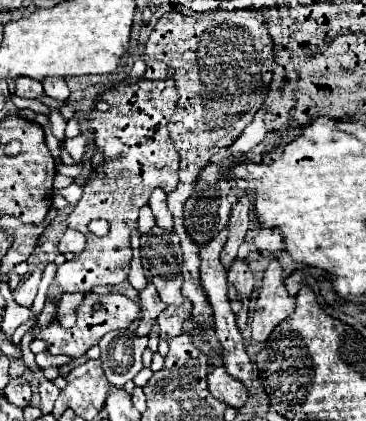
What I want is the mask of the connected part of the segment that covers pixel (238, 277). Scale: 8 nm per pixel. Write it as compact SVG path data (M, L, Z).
M235 259L235 263L229 269L229 301L231 309L237 317L237 327L243 331L247 325L247 309L249 309L249 297L253 291L253 273L249 271L249 265L245 261Z

